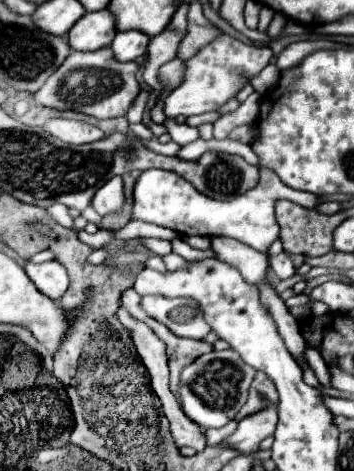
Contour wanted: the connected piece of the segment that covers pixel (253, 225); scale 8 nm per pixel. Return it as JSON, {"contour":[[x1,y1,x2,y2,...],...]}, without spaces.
{"contour":[[147,169,143,171,133,187,133,213,131,219,155,223,161,227,169,227,177,231,179,235,223,235,237,239,255,251,267,253,271,243,279,237,279,225,275,221,275,203,278,200,289,200,294,203,313,209,319,205,319,197,307,195,307,191,295,191,287,187,273,171,261,169,261,181,249,189,245,195,239,195,231,201,215,201,211,197,205,197,199,193,191,183,187,183,183,177,175,175,173,171,163,169]]}

